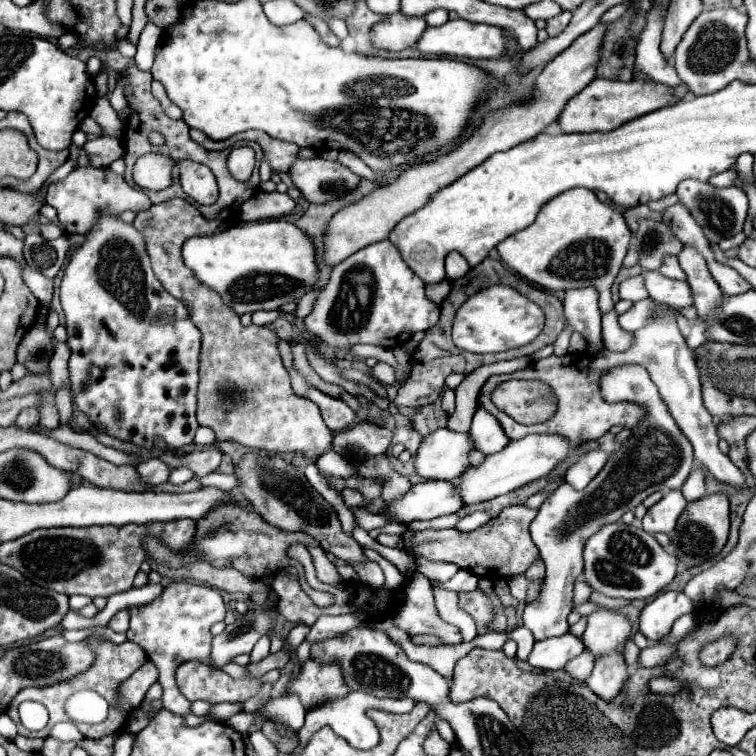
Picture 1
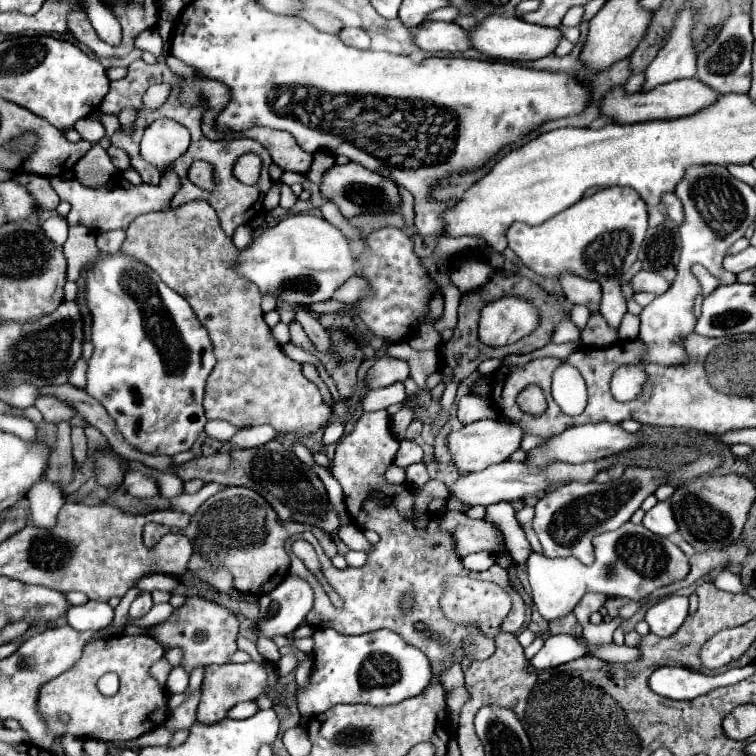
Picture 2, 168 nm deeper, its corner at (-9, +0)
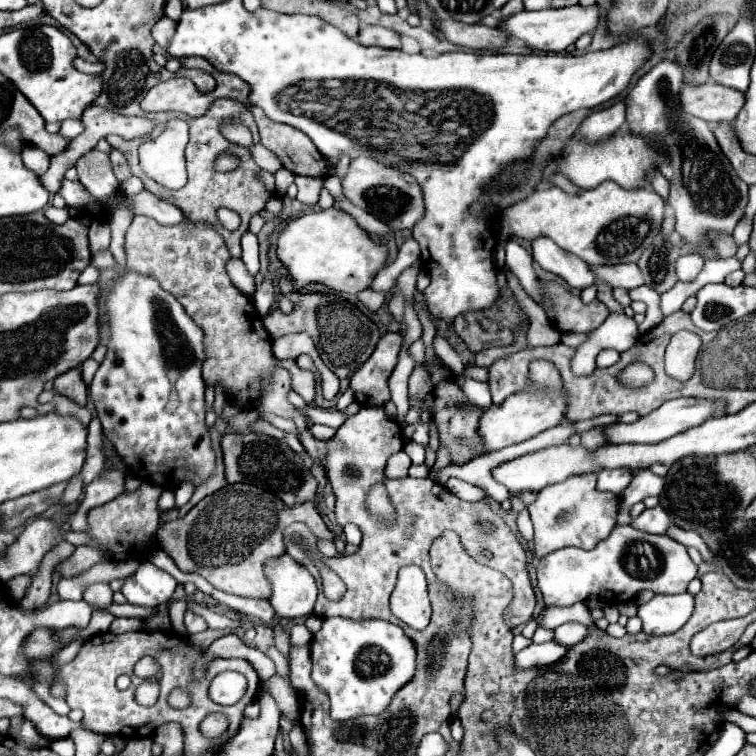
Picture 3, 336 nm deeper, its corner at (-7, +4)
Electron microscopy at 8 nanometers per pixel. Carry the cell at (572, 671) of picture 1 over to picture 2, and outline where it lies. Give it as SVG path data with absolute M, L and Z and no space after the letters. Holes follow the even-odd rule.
M616 617L616 619L612 619L610 623L600 623L600 625L588 623L588 625L584 625L584 639L586 639L590 645L610 643L614 629L616 629L622 621L624 621L622 617Z

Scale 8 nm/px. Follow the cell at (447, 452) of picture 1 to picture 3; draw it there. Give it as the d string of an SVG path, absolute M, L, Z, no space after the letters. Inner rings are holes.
M532 361L530 363L530 379L536 381L538 385L546 387L546 391L538 393L538 395L516 393L516 395L510 395L502 405L490 405L488 409L484 409L484 413L480 417L480 425L478 425L478 435L480 435L480 441L482 441L486 453L494 453L508 445L526 441L526 439L530 439L550 427L556 427L558 423L564 421L566 403L564 403L564 397L560 395L562 381L560 381L558 369L548 361Z

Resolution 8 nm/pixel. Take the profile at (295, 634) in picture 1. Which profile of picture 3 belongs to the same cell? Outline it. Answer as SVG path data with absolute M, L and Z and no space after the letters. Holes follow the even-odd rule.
M272 675L268 679L270 685L270 695L276 699L276 705L282 713L286 713L290 719L298 719L300 715L300 697L294 691L294 687L290 685L290 681L286 677L280 675Z

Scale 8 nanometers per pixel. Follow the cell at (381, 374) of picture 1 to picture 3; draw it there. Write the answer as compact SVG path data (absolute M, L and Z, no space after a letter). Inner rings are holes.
M386 333L378 341L374 355L352 375L350 387L354 389L356 401L360 405L382 407L390 401L388 377L398 363L400 345L402 345L402 337L398 333Z

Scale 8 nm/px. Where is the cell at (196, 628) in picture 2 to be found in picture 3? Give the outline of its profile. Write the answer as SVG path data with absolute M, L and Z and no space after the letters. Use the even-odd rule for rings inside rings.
M186 611L186 619L184 619L184 623L186 623L186 629L188 629L190 635L194 635L194 633L202 633L202 631L208 629L206 621L200 619L200 617L196 617L196 615L190 613L190 611Z

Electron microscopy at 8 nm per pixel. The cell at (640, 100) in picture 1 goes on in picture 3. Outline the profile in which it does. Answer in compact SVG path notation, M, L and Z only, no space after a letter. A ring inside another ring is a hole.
M714 81L702 87L682 87L680 107L708 123L732 123L744 105L744 93L718 85Z

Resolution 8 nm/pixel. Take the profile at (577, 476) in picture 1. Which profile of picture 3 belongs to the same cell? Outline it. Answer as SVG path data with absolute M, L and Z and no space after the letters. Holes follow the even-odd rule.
M604 469L598 473L598 489L614 491L616 495L620 495L630 483L630 479L632 479L630 469Z

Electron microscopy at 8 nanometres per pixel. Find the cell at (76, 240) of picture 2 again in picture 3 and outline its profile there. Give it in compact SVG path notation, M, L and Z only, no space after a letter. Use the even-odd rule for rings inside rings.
M102 249L102 251L92 255L92 263L90 265L98 267L98 269L106 269L106 267L114 267L116 261L114 261L114 257L112 257L112 253L108 249Z

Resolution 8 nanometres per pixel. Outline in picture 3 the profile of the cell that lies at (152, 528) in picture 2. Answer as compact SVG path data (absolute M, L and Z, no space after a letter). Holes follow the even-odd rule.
M248 483L226 485L204 497L184 517L162 523L156 537L182 571L198 573L226 593L268 599L272 591L270 581L264 575L264 565L284 553L282 531L294 521L306 523L318 539L332 541L336 537L324 525L314 503L286 507L276 495Z

